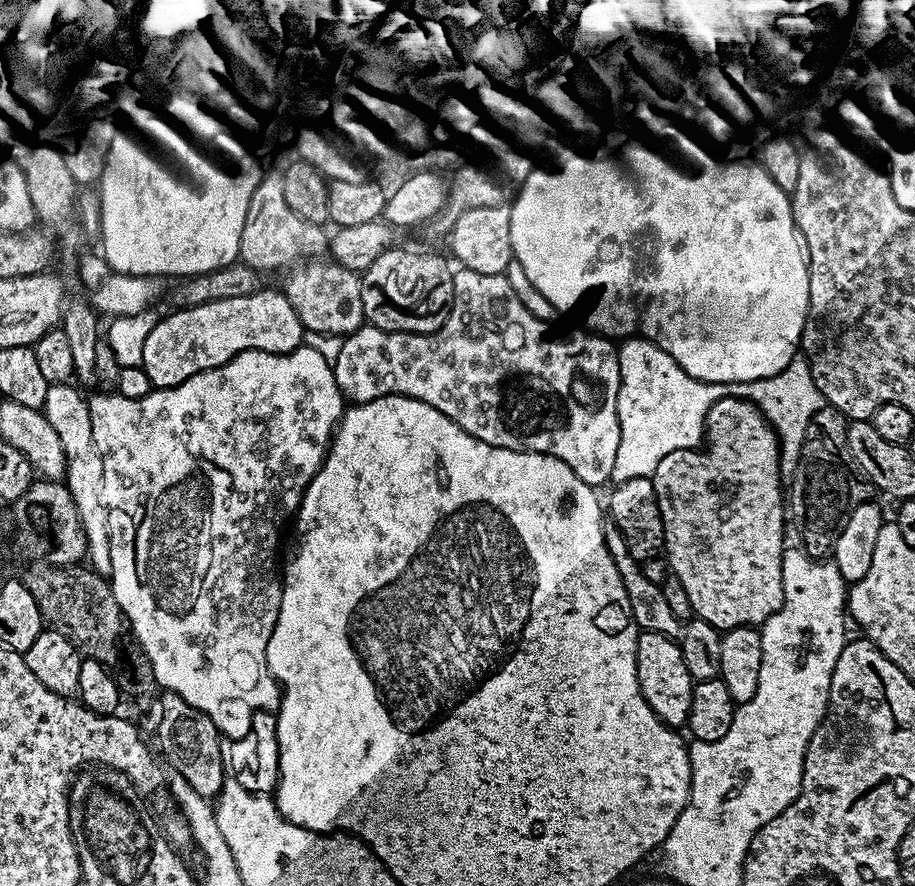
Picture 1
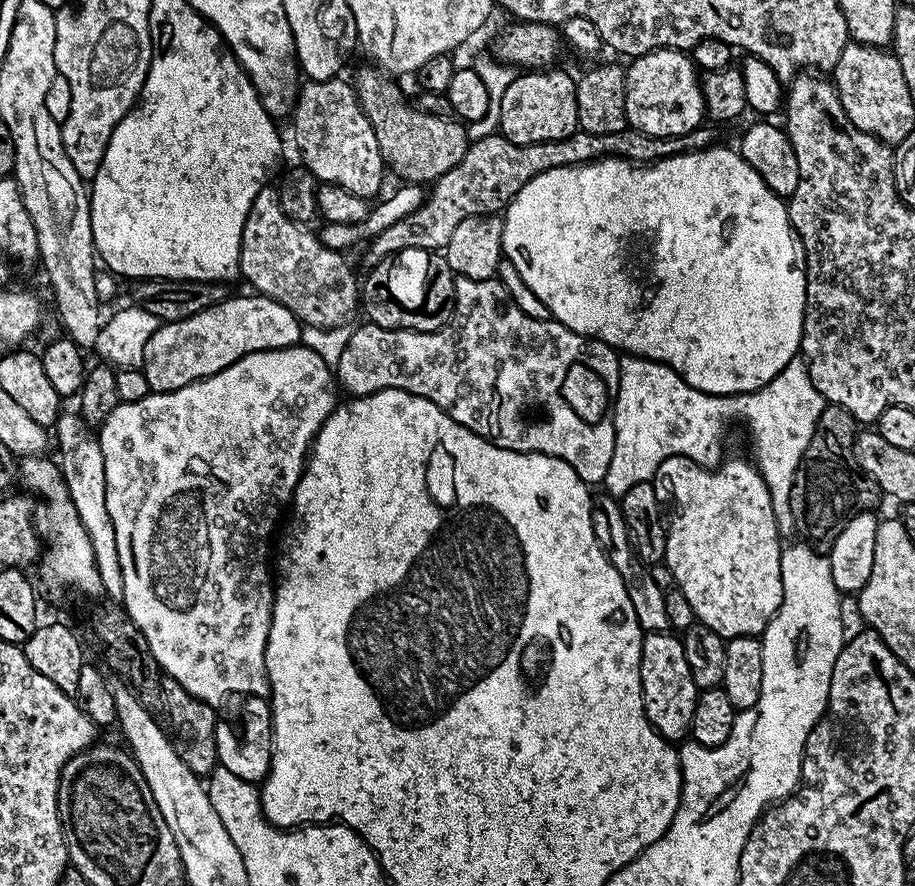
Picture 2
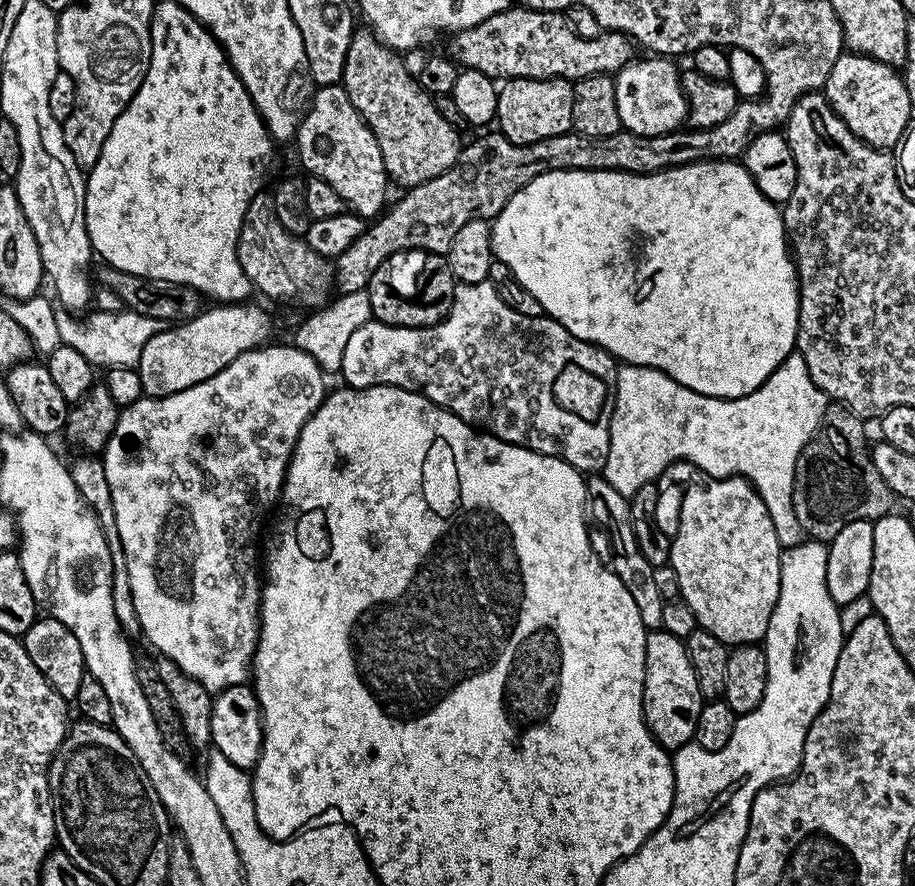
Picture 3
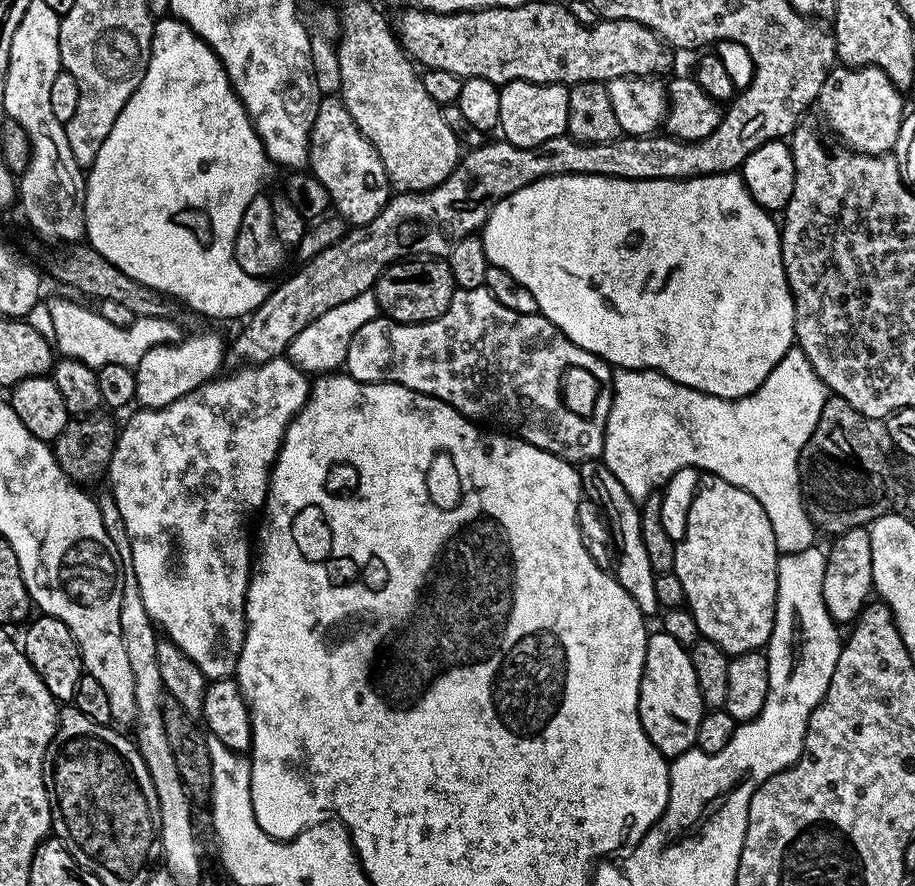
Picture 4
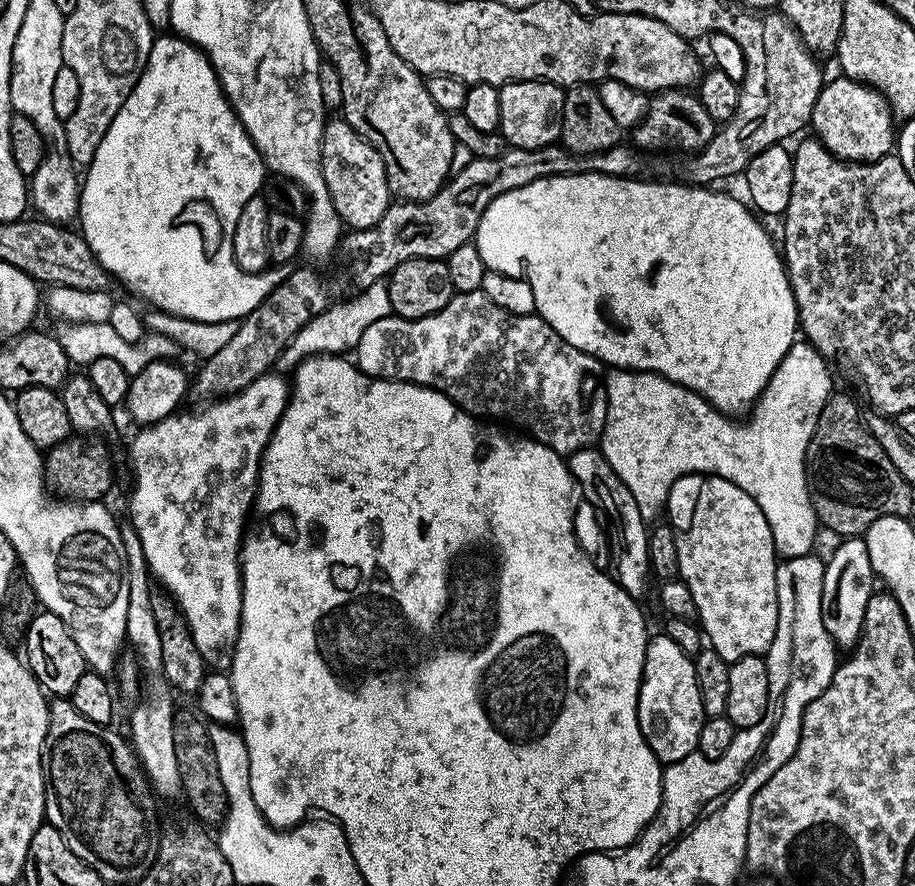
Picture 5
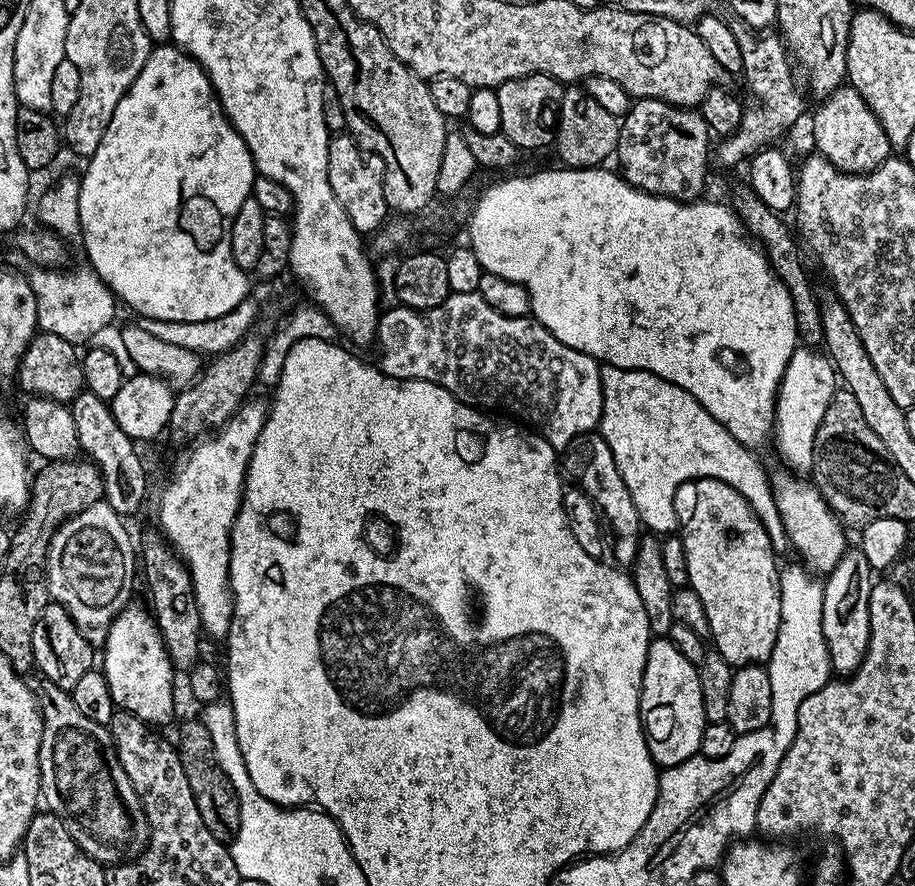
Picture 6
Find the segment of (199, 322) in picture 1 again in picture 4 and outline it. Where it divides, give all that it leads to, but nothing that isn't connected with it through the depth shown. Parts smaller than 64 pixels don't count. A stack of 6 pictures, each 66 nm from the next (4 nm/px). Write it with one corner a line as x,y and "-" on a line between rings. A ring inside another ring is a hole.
200,332
197,336
188,334
178,344
156,344
146,351
135,366
135,403
140,408
170,406
170,402
190,394
213,379
221,371
220,363
223,365
225,360
226,340
216,332

